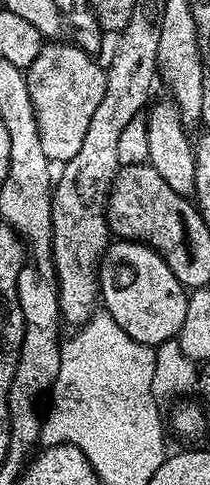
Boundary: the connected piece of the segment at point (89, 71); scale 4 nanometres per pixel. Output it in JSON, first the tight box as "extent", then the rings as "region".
{"extent":[25,43,106,163],"region":[[[58,43],[43,44],[40,55],[36,55],[29,69],[25,70],[25,77],[44,153],[51,163],[65,163],[80,151],[84,131],[88,131],[96,106],[100,99],[104,99],[106,71],[80,46],[54,44]]]}

